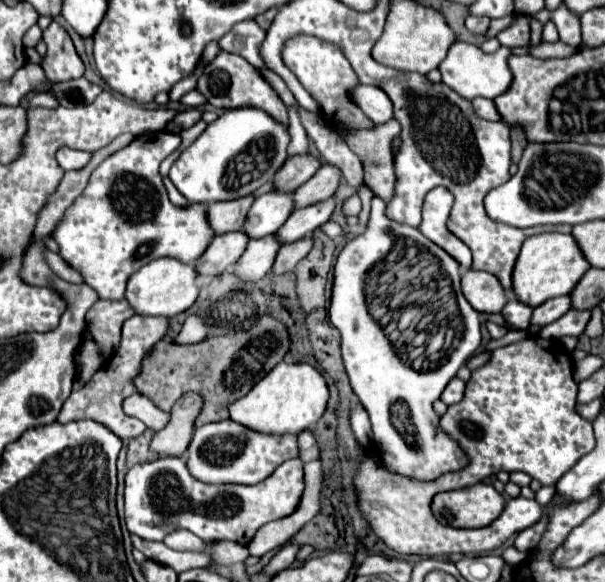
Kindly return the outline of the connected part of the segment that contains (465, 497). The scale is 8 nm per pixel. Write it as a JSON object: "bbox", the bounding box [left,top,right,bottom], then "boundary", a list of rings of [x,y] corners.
{"bbox":[433,484,505,528],"boundary":[[[491,484],[441,492],[433,498],[435,518],[453,528],[485,528],[501,516],[503,508],[505,500]]]}

